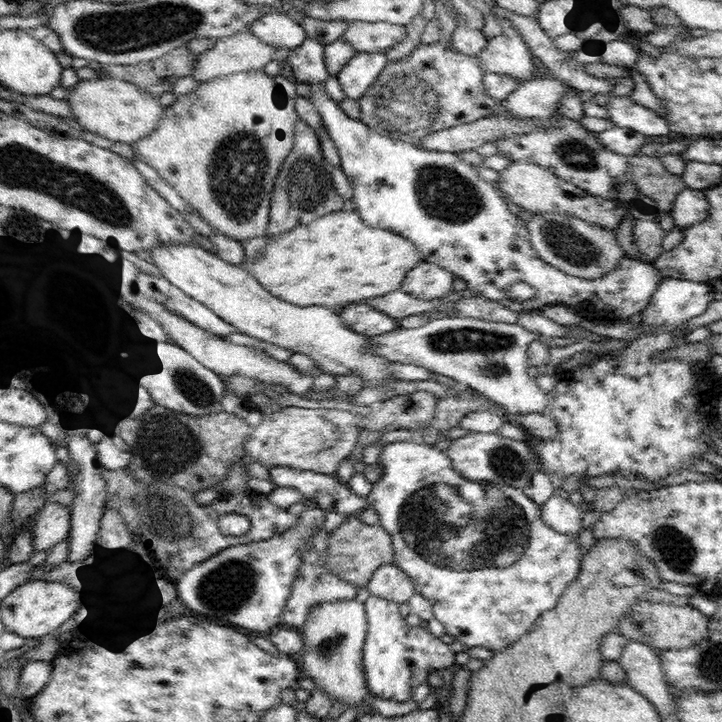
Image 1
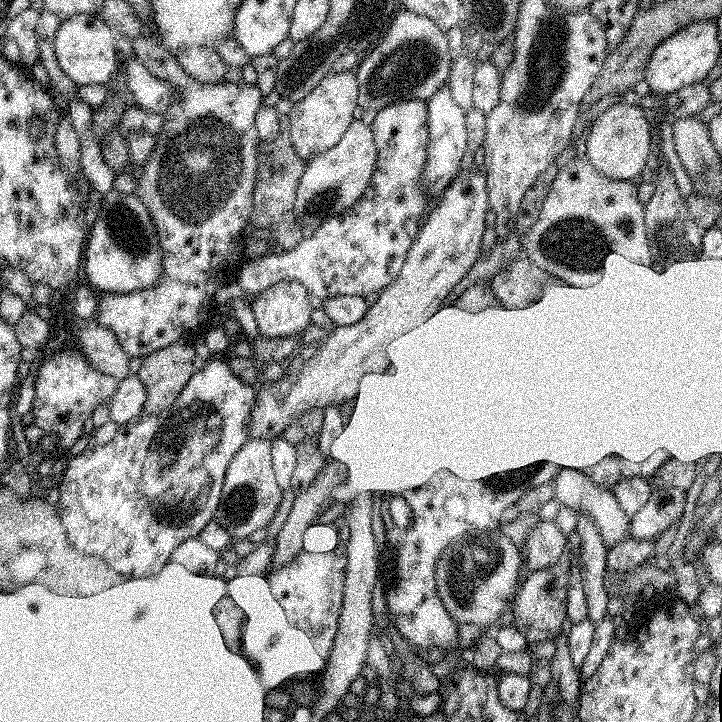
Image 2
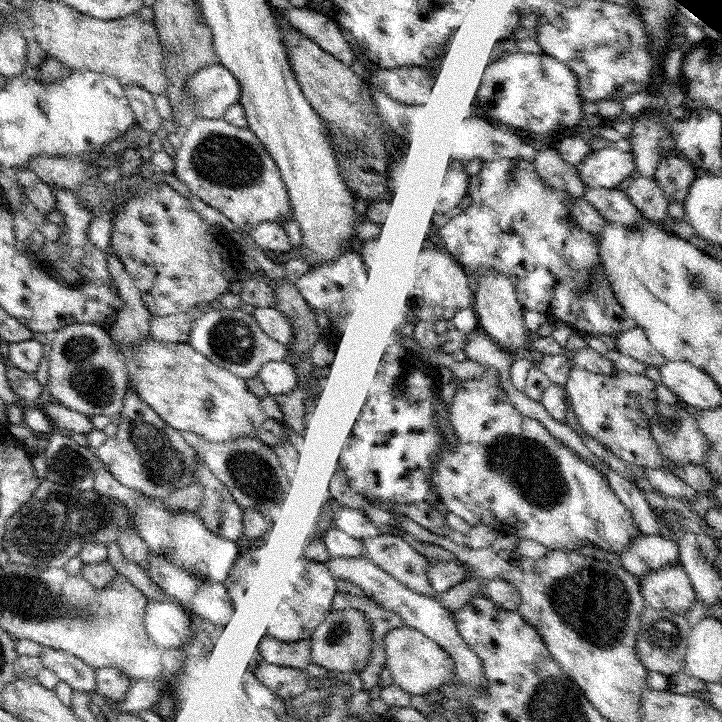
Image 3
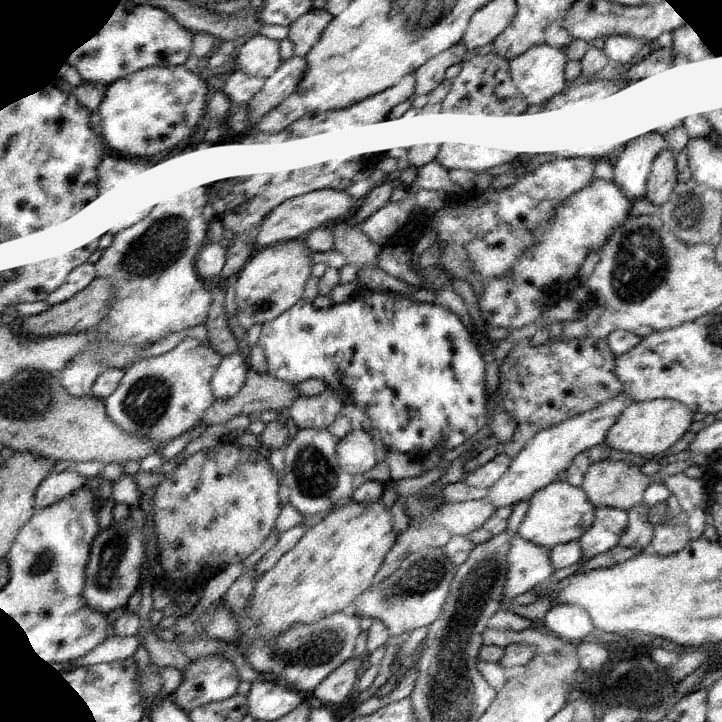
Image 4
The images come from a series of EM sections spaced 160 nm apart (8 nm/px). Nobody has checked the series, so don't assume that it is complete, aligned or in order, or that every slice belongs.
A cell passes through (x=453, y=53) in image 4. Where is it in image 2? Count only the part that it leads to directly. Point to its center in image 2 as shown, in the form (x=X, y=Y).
(x=204, y=64)

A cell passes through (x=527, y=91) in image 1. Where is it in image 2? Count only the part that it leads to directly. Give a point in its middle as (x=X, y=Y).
(x=573, y=489)

